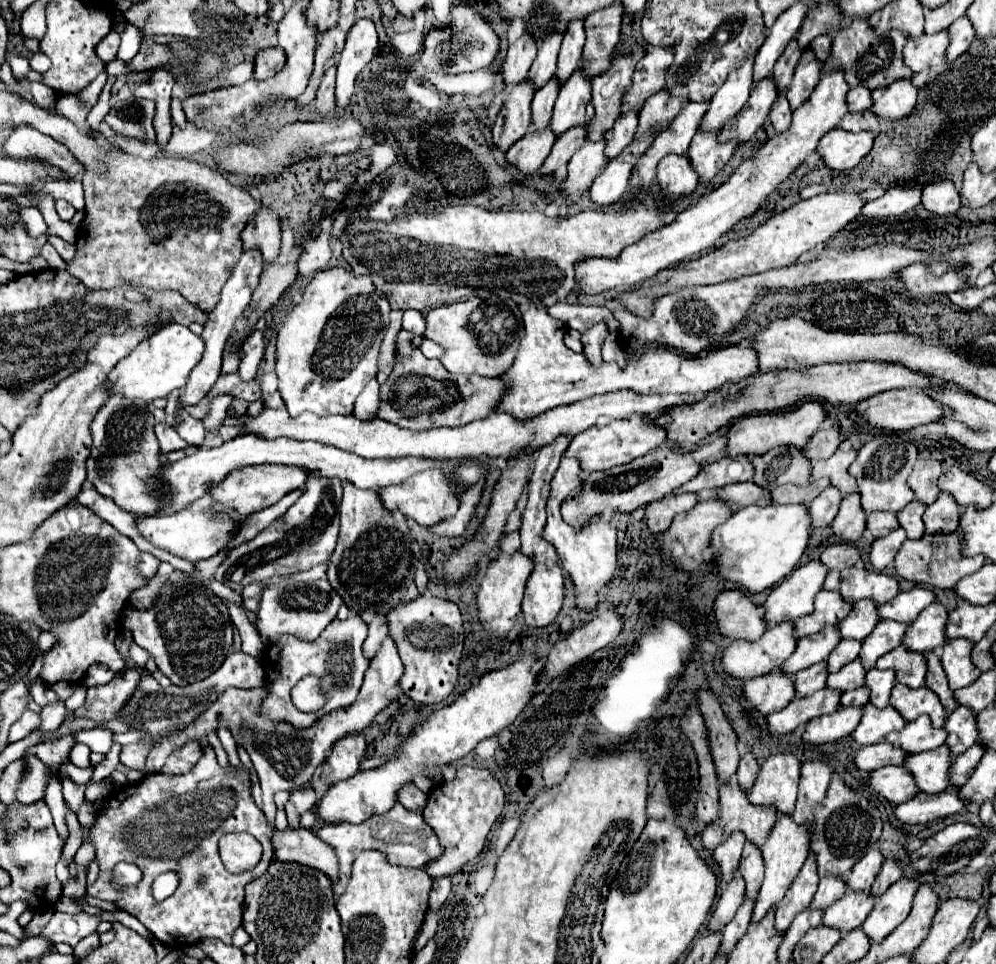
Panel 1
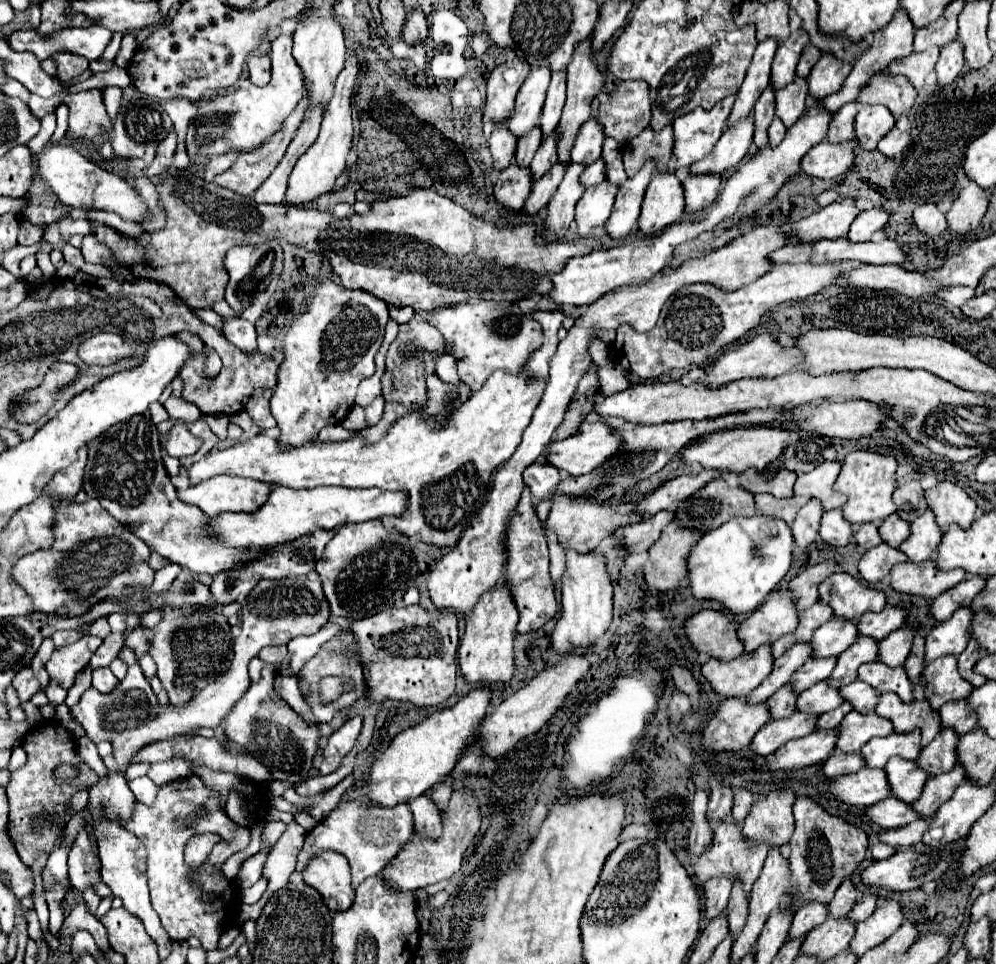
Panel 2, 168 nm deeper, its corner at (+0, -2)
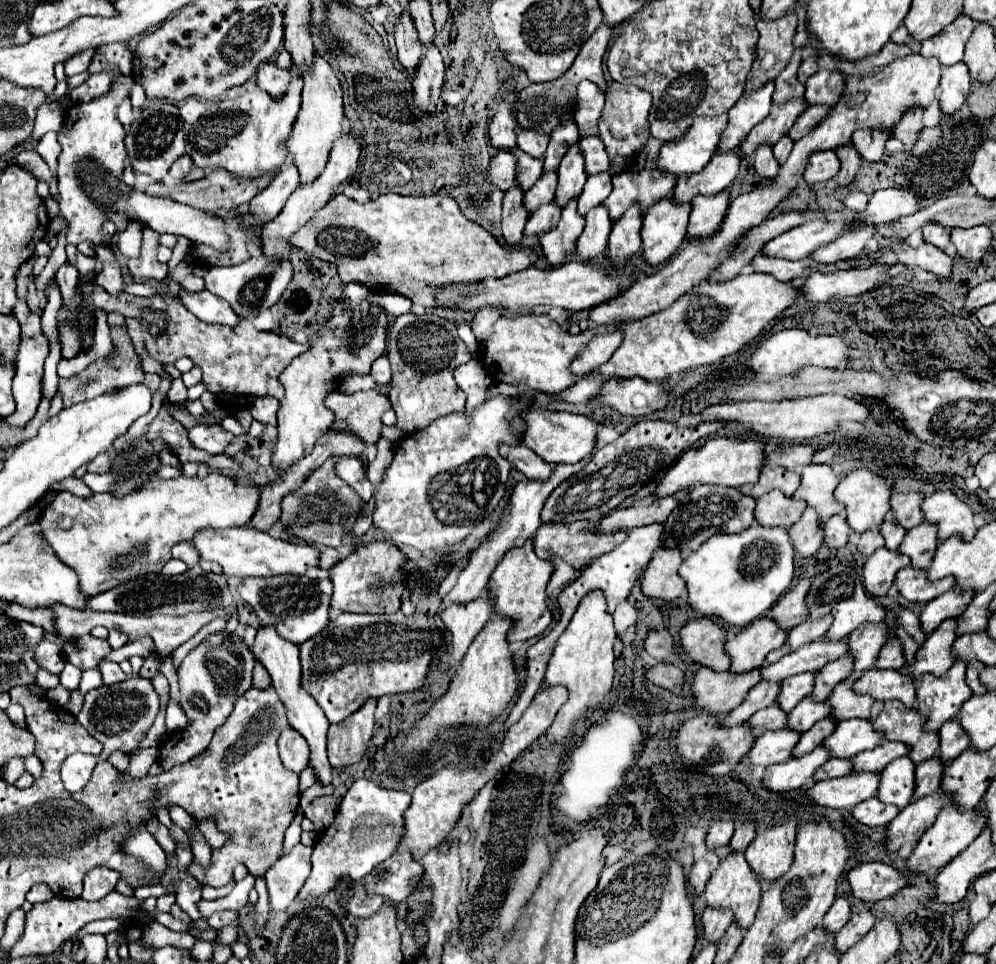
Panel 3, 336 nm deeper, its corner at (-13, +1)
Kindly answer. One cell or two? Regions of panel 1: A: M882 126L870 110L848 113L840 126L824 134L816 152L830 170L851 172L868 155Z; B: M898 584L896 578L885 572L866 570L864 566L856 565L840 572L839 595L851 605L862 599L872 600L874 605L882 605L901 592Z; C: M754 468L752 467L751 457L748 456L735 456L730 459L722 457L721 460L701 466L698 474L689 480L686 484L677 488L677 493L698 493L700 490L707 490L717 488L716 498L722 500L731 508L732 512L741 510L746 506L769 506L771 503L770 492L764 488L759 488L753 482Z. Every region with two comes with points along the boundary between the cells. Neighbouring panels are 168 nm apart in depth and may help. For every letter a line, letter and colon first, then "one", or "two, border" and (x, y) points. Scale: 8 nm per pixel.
A: two, border (838, 127), (854, 132), (863, 130), (873, 131), (876, 134)
B: one
C: two, border (752, 481), (730, 483), (718, 489)

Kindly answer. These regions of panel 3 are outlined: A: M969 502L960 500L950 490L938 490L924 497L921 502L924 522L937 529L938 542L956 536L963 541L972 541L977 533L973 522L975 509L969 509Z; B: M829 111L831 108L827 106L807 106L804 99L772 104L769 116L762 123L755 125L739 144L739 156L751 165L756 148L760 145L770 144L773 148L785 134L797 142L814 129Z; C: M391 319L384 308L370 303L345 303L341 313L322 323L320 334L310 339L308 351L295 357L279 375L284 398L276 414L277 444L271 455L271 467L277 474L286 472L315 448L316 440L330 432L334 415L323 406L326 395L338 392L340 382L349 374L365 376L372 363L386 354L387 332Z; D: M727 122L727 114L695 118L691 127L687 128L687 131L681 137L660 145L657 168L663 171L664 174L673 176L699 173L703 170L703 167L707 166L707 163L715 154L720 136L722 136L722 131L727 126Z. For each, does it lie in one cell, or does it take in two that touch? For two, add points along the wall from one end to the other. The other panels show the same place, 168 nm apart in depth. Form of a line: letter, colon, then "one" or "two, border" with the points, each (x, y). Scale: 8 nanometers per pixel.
A: one
B: two, border (807, 106), (792, 123), (787, 131), (788, 133)
C: one
D: one

